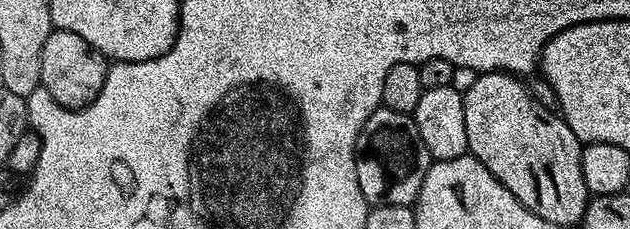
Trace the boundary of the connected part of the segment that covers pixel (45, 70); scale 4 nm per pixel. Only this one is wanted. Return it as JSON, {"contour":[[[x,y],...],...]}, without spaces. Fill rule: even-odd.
{"contour":[[[53,29],[52,34],[46,36],[46,44],[42,44],[40,85],[46,88],[46,92],[50,92],[55,102],[68,110],[83,110],[96,99],[98,92],[102,92],[109,65],[109,59],[86,44],[82,36],[77,36],[75,32]]]}

